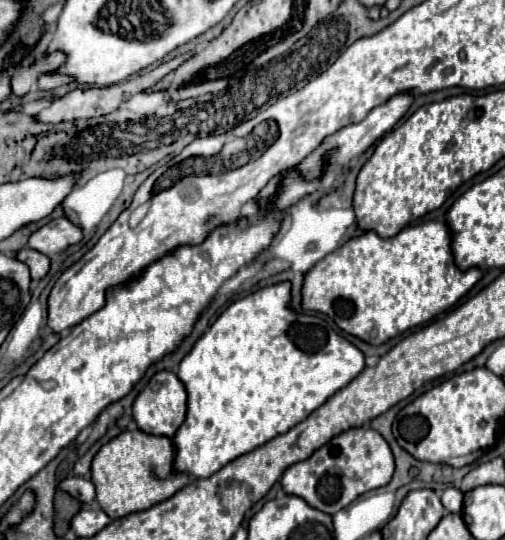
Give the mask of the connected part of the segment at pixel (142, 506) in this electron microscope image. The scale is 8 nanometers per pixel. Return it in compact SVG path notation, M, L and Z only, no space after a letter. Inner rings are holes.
M123 431L105 443L91 463L91 481L97 491L101 509L111 517L119 519L135 511L145 511L155 503L161 503L183 489L189 475L173 471L175 449L169 437L157 437L143 431Z

